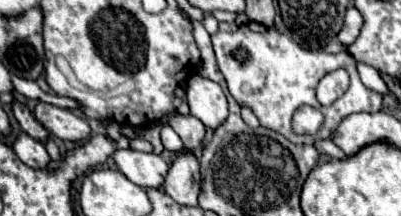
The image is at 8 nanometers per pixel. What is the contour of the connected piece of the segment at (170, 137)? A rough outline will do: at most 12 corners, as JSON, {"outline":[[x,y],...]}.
{"outline":[[169,125],[160,137],[165,149],[183,150],[183,143]]}

